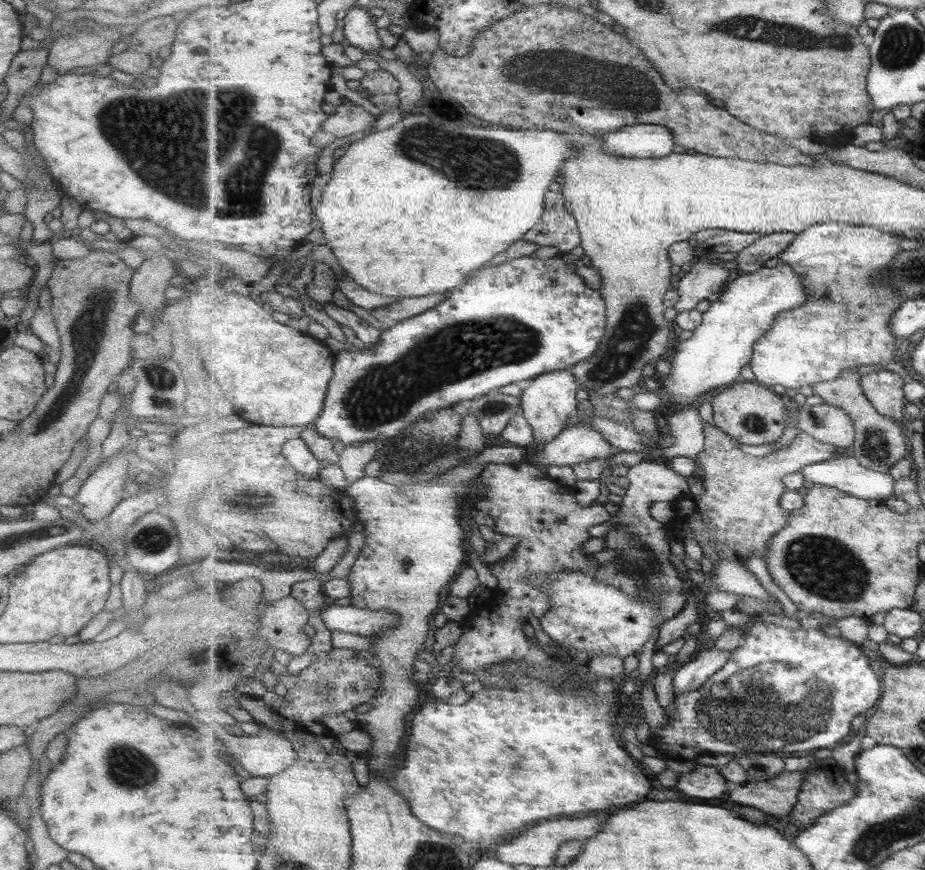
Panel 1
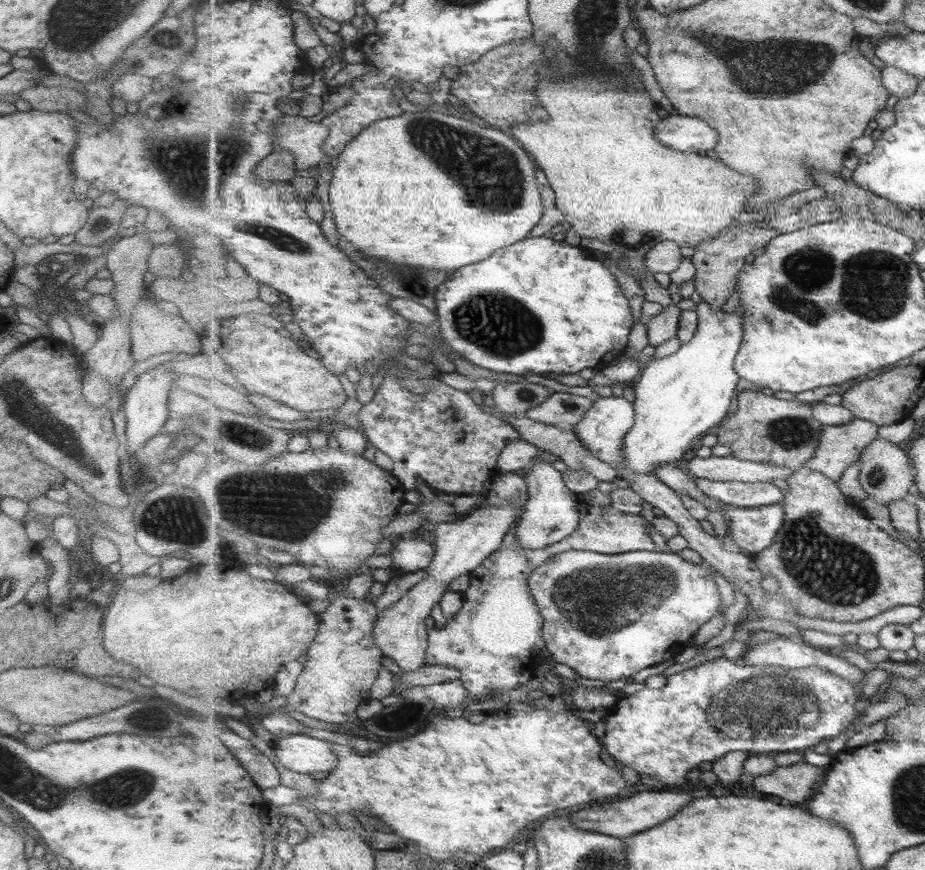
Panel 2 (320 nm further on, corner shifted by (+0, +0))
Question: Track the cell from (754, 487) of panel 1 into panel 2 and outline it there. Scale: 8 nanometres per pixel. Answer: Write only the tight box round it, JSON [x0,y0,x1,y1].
[806,417,879,482]

